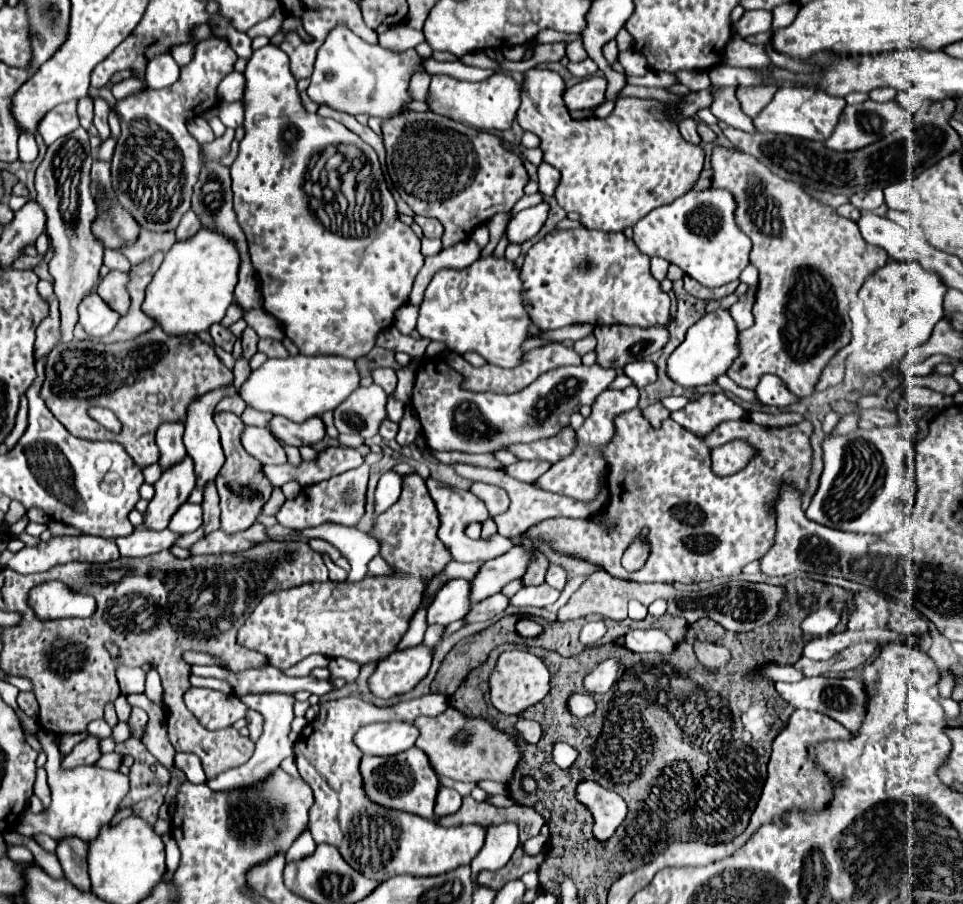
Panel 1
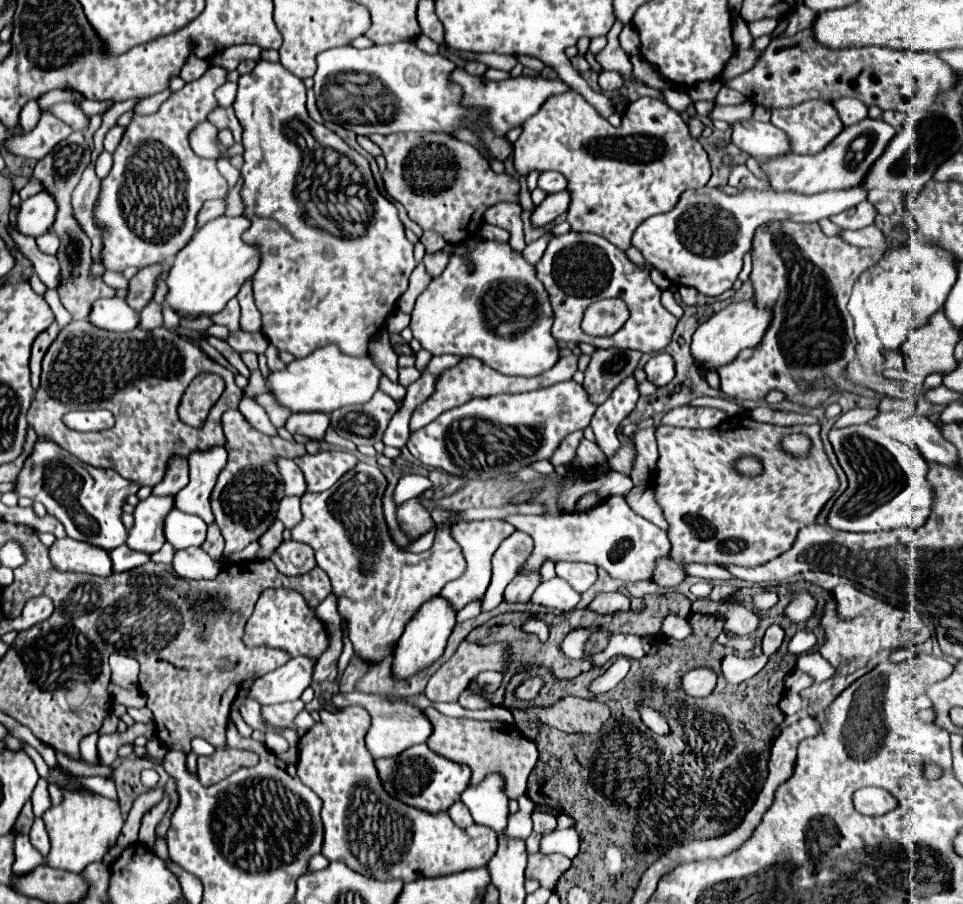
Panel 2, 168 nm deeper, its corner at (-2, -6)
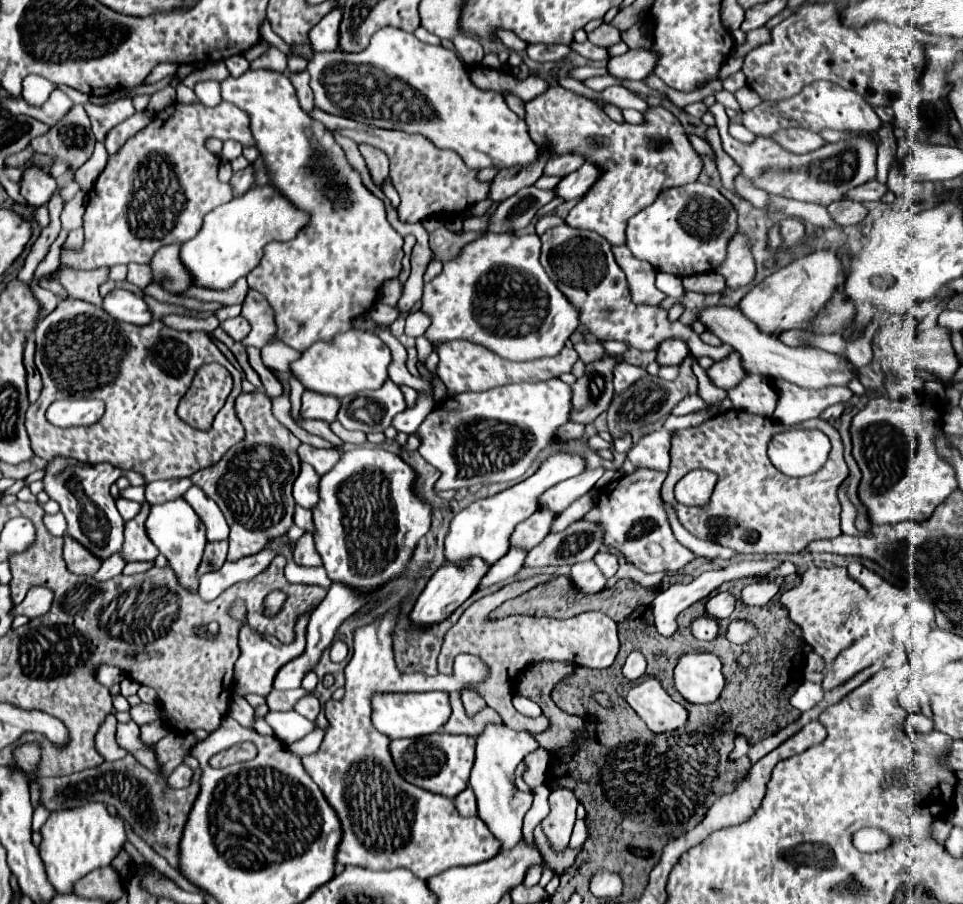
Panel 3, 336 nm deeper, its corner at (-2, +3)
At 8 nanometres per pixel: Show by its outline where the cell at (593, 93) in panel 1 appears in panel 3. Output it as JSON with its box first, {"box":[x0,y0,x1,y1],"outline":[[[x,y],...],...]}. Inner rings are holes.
{"box":[608,49,656,81],"outline":[[[632,49],[626,55],[608,59],[608,73],[616,79],[638,77],[642,81],[656,65],[656,55],[650,49]]]}

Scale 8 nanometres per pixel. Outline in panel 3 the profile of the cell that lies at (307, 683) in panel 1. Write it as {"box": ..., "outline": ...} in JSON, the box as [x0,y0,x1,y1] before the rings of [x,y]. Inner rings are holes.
{"box":[372,693,450,739],"outline":[[[374,693],[372,695],[372,725],[388,739],[422,737],[440,731],[450,717],[448,693]]]}

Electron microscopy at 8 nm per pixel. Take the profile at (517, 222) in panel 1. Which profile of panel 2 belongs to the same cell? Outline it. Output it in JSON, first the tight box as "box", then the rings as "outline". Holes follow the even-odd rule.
{"box":[532,190,570,226],"outline":[[[568,190],[548,194],[546,200],[540,206],[536,206],[534,212],[532,212],[534,226],[546,226],[546,224],[550,224],[556,216],[560,216],[560,214],[566,212],[568,204],[570,204],[570,192]]]}

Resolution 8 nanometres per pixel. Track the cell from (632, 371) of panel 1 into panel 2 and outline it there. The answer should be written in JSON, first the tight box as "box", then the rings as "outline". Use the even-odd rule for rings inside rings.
{"box":[644,354,676,386],"outline":[[[656,354],[656,356],[652,356],[648,360],[648,364],[646,364],[644,370],[646,370],[646,376],[648,376],[650,382],[654,382],[656,386],[664,386],[676,374],[676,370],[674,370],[674,358],[670,354]]]}

